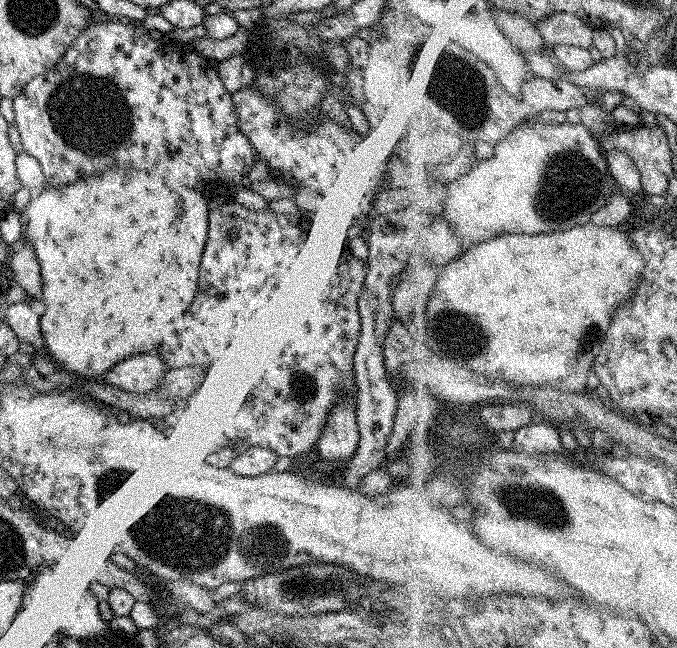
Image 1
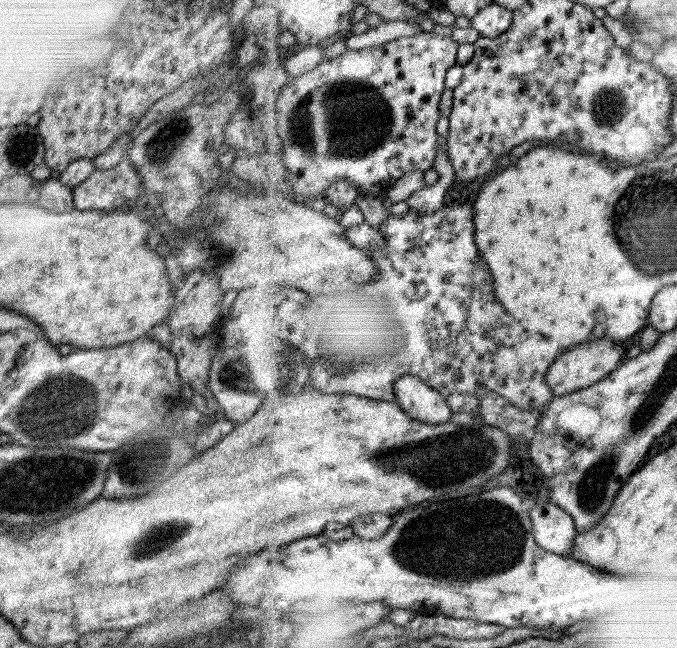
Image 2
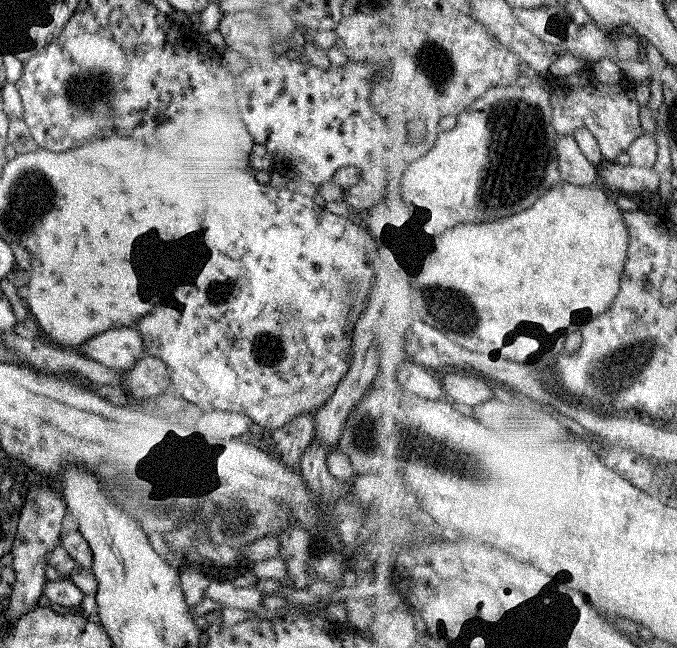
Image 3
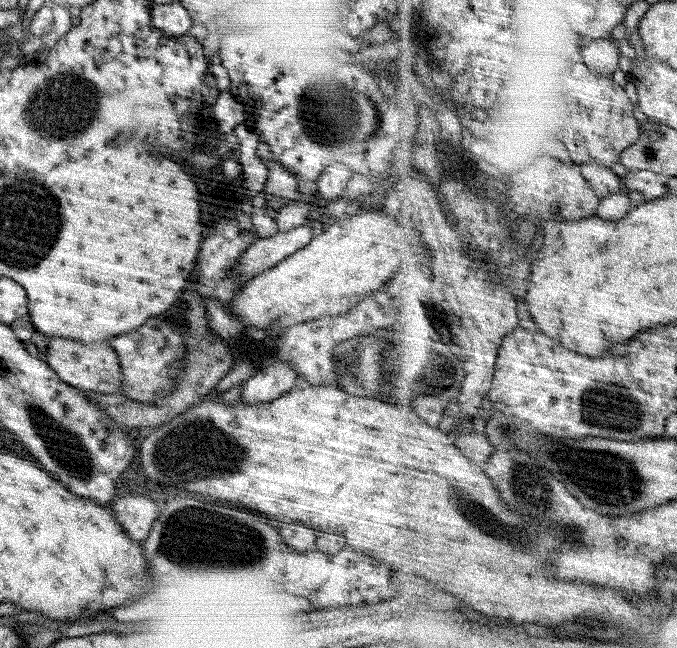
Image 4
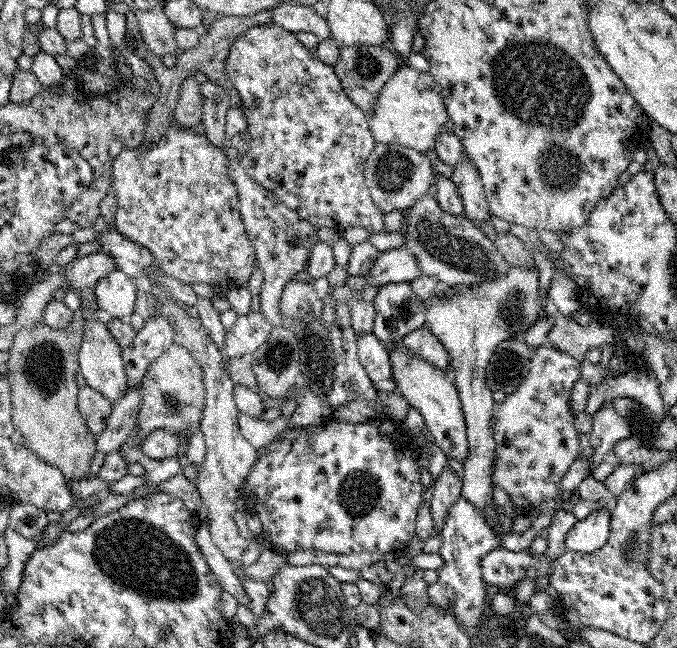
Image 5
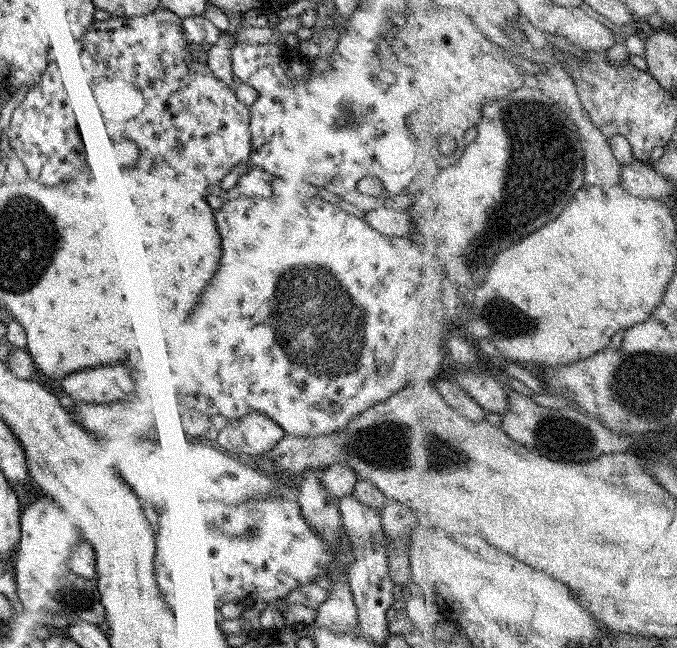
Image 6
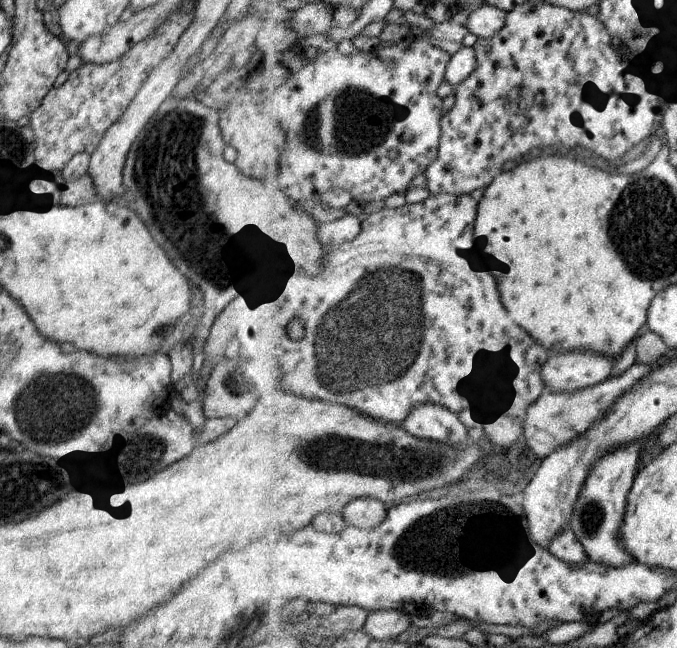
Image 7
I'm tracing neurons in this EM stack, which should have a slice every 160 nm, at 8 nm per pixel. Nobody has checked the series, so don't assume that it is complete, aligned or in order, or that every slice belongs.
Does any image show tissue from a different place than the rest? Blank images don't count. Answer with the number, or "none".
5

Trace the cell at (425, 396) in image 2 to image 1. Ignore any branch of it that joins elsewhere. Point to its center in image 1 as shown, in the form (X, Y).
(255, 462)

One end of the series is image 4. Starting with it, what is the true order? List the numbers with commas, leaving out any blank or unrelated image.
4, 2, 7, 6, 3, 1

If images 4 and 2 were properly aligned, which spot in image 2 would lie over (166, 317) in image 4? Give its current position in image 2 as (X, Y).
(510, 317)

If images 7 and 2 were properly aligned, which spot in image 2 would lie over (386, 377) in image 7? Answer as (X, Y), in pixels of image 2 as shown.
(386, 377)

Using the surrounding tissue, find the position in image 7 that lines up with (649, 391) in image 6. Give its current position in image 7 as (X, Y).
(54, 404)

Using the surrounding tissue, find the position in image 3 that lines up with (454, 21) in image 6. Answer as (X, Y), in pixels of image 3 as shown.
(431, 11)

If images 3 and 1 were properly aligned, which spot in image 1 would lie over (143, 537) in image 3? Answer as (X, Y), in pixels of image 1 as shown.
(175, 573)

